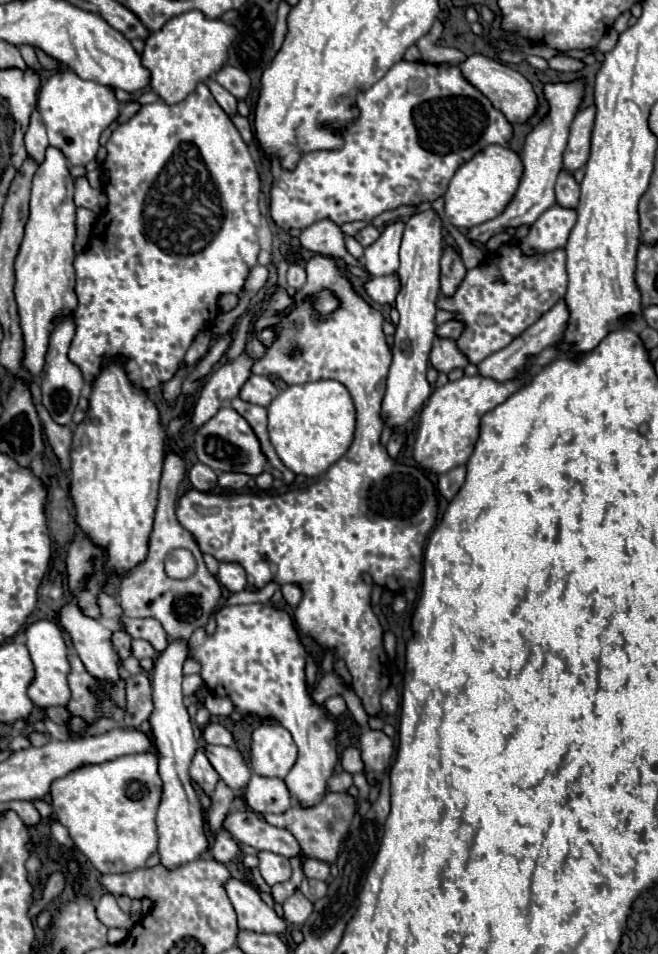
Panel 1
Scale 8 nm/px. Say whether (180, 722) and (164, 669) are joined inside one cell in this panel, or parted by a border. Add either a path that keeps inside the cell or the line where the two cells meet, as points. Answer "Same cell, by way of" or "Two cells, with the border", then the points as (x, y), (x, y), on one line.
Same cell, by way of (162, 693)

